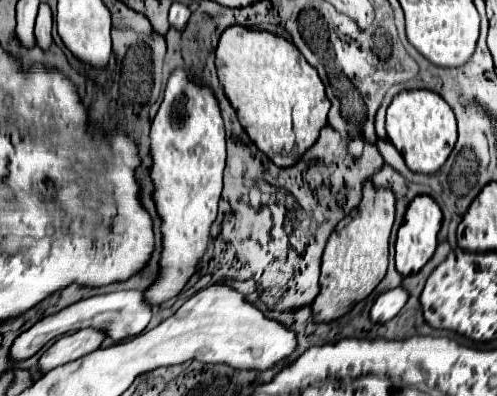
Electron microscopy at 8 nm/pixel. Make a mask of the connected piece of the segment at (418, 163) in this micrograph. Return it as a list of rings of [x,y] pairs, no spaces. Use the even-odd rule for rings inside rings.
[[[401,91],[387,107],[387,137],[415,173],[435,173],[449,157],[457,141],[453,109],[433,91]]]

